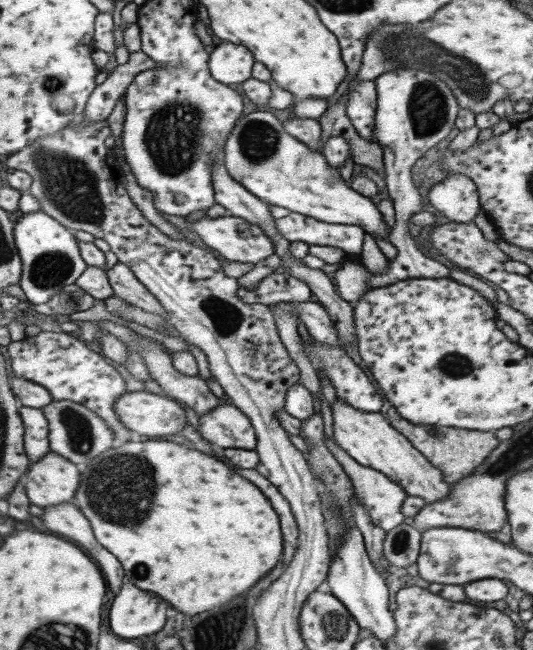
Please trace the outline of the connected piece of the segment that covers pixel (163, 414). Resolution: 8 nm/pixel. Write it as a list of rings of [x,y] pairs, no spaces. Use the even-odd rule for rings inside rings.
[[[143,390],[121,394],[113,411],[123,426],[143,436],[173,436],[187,425],[185,410],[177,402]]]

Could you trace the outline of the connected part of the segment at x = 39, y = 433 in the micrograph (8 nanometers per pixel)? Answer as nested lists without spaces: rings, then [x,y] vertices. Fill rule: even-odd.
[[[19,406],[18,411],[23,423],[24,451],[30,462],[35,462],[50,452],[47,419],[40,408]]]

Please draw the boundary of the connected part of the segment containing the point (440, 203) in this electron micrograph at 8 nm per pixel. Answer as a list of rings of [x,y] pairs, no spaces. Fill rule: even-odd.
[[[447,175],[427,194],[429,204],[455,224],[471,224],[480,207],[476,186],[465,175]]]

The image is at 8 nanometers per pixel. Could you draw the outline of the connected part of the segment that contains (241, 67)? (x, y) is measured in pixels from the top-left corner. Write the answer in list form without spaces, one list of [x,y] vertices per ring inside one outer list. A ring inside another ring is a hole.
[[[227,41],[209,49],[210,75],[221,84],[241,84],[251,76],[254,58],[248,48]]]

